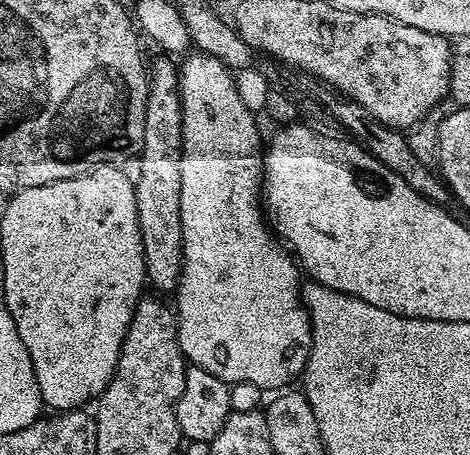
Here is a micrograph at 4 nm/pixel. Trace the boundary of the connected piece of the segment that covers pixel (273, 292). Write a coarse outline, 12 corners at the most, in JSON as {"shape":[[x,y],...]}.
{"shape":[[182,59],[179,347],[287,388],[301,270],[232,71]]}

